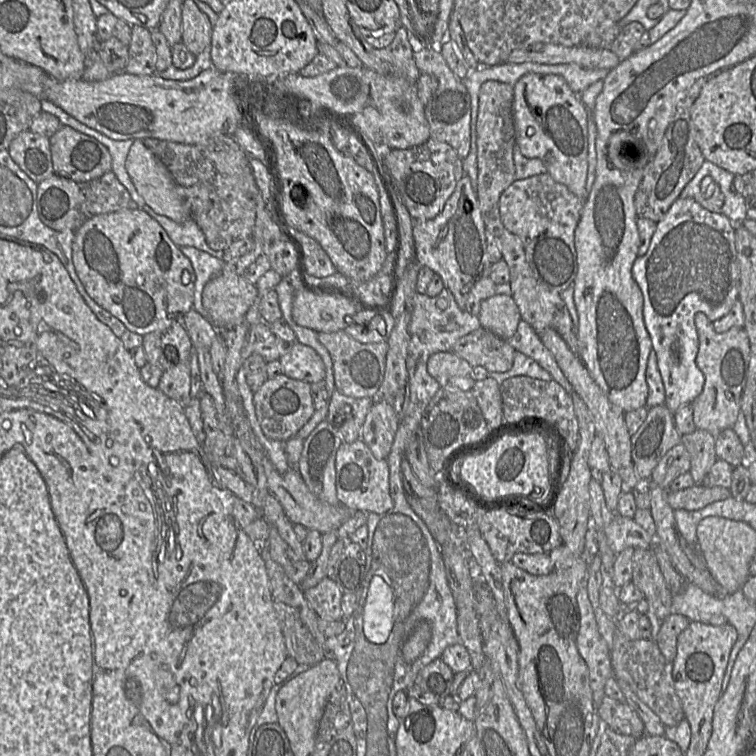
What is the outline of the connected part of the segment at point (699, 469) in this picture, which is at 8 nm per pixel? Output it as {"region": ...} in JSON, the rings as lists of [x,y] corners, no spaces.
{"region":[[[697,429],[690,434],[682,435],[681,444],[690,454],[691,466],[689,473],[696,484],[701,484],[703,479],[718,460],[715,451],[716,435]]]}

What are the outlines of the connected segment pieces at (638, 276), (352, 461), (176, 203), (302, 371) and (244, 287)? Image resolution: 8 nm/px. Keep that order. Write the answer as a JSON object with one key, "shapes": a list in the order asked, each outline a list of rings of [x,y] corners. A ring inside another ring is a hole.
{"shapes":[[[[679,197],[665,217],[657,222],[647,252],[633,263],[632,276],[643,295],[643,318],[663,380],[665,404],[672,414],[690,405],[705,384],[705,376],[696,364],[699,350],[696,314],[703,313],[714,322],[725,316],[738,300],[739,267],[735,239],[736,226],[726,216],[706,210],[693,199]]],[[[357,439],[343,443],[336,454],[336,496],[340,505],[351,511],[383,514],[394,506],[389,490],[389,467],[386,459],[377,459],[369,447]]],[[[135,140],[130,147],[125,168],[137,192],[155,213],[166,216],[177,223],[183,223],[190,219],[189,203],[184,198],[184,189],[176,184],[165,165],[141,140]]],[[[295,341],[290,350],[279,359],[282,374],[289,378],[313,384],[325,378],[325,365],[311,347]]],[[[220,273],[202,291],[202,305],[216,329],[240,324],[257,296],[255,284],[235,273]]]]}

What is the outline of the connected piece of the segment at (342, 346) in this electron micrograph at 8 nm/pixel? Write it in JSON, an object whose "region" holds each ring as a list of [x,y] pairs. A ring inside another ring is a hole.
{"region":[[[344,331],[319,332],[317,333],[317,339],[331,356],[336,390],[353,398],[371,398],[377,392],[384,377],[385,358],[388,350],[386,341],[360,343]]]}

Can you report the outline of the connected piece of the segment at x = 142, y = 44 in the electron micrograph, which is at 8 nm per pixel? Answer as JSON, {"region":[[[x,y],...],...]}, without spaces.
{"region":[[[134,25],[128,44],[128,61],[125,72],[132,75],[152,75],[156,73],[157,53],[148,29]]]}

